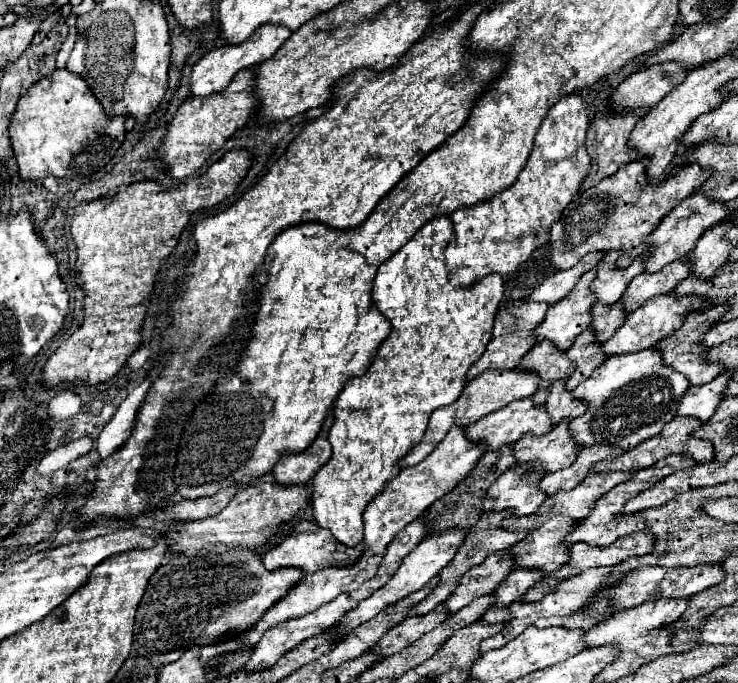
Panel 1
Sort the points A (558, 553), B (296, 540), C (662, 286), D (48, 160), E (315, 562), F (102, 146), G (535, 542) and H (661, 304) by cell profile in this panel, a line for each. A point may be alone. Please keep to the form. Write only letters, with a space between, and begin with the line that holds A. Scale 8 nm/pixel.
A G
B E
C
D F
H

